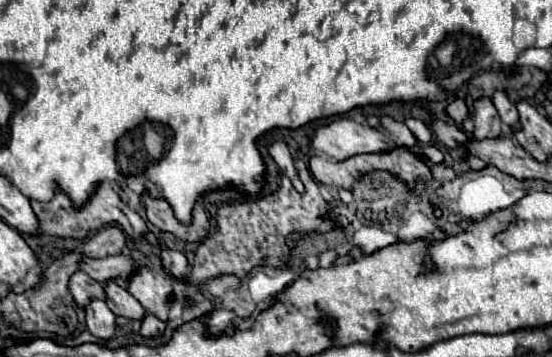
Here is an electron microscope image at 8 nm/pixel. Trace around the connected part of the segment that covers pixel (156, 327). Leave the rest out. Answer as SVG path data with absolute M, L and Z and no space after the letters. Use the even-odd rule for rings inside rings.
M147 313L147 317L143 319L143 325L139 329L139 335L145 339L151 339L151 337L157 337L163 333L165 333L165 323L159 321L153 313Z

